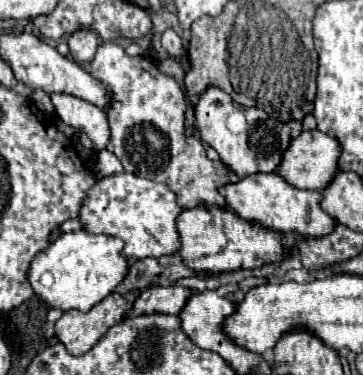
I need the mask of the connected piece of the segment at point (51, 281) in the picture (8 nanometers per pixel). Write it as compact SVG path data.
M87 230L63 234L47 250L43 250L41 254L37 254L37 258L33 260L31 270L29 270L29 282L31 282L33 290L35 290L35 294L49 308L61 308L61 310L75 308L75 310L87 312L97 302L101 302L111 292L115 292L115 288L123 282L125 274L129 274L129 262L121 254L123 248L125 248L125 242L121 242L121 238L113 238L113 236L105 236L105 234L89 234Z

